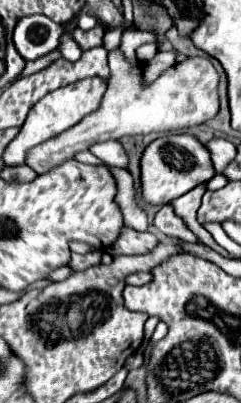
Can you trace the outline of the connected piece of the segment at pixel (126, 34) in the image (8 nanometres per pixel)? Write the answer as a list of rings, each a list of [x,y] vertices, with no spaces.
[[[133,23],[123,29],[123,35],[121,35],[121,51],[125,53],[125,57],[129,57],[131,61],[137,61],[135,49],[137,49],[139,45],[143,45],[143,43],[155,43],[157,47],[161,45],[161,43],[157,41],[157,35],[155,35],[153,31],[139,29],[139,27],[135,27]]]

